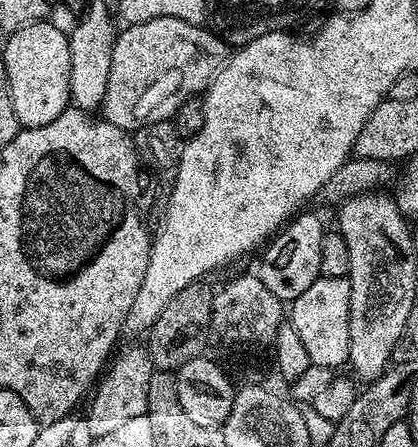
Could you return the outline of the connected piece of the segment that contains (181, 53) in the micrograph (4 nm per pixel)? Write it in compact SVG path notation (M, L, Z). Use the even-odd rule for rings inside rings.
M163 16L124 28L113 44L107 94L104 95L101 114L109 124L128 132L137 131L151 122L172 119L184 102L204 93L227 59L227 45L216 32L181 18Z

